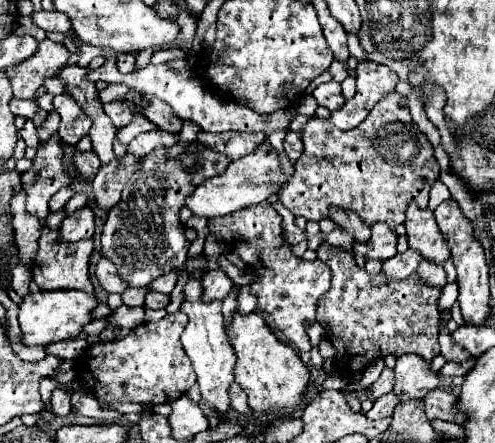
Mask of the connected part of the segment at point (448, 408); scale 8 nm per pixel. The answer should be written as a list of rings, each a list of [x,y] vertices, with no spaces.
[[[436,390],[424,398],[424,408],[428,420],[444,420],[452,424],[464,424],[468,416],[458,410],[458,396],[452,392]]]

